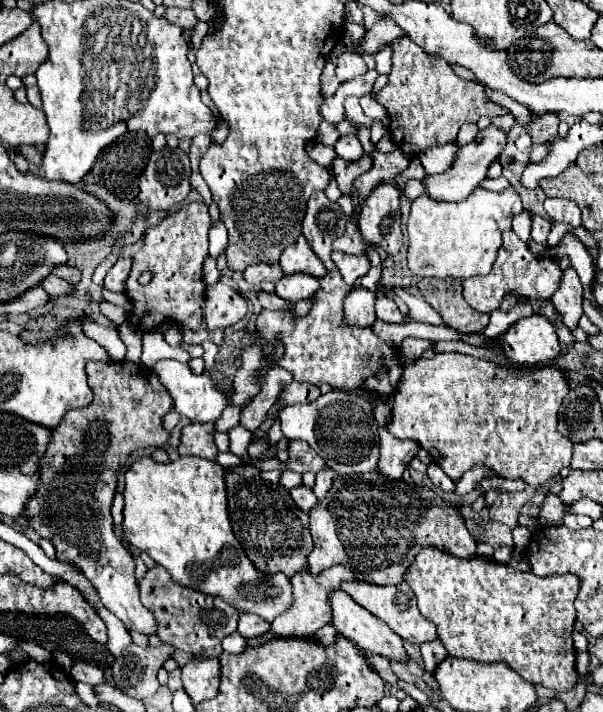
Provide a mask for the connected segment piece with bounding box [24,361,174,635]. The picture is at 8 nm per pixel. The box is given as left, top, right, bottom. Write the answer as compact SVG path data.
M88 361L86 363L88 385L94 393L94 399L84 409L72 409L64 415L60 425L52 431L52 439L46 447L46 453L40 459L40 481L34 497L28 499L24 505L24 517L28 519L30 527L44 539L50 539L56 547L56 559L64 563L76 565L82 575L94 585L102 603L108 611L112 611L126 629L136 629L144 635L156 633L156 619L154 615L140 603L138 583L134 579L136 563L130 551L116 539L112 527L110 505L116 493L116 477L120 467L126 463L126 457L140 447L160 447L170 439L170 431L162 427L162 419L168 411L172 411L174 403L166 387L150 373L138 373L134 363L128 361Z

